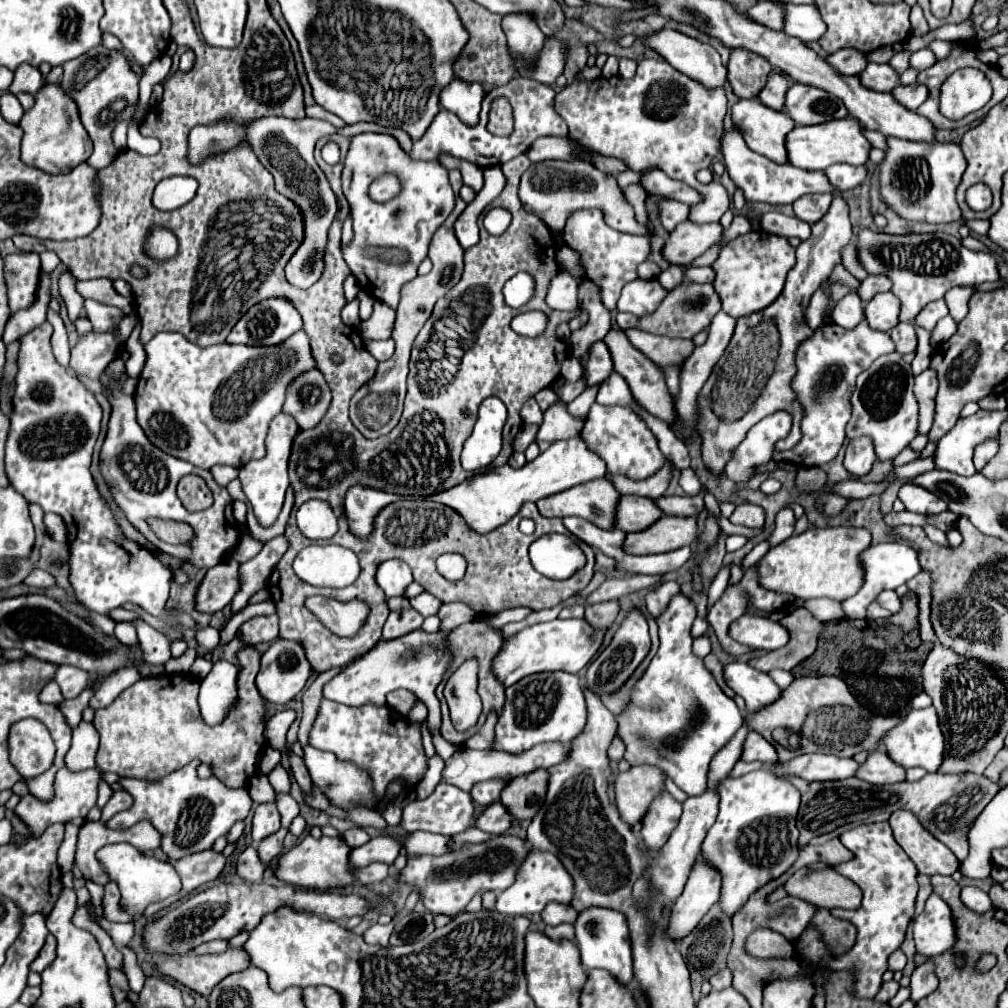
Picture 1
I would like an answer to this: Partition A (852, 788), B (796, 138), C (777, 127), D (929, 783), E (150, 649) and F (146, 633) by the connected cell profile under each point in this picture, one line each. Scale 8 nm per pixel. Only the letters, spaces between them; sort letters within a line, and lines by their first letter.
A D
B
C
E F

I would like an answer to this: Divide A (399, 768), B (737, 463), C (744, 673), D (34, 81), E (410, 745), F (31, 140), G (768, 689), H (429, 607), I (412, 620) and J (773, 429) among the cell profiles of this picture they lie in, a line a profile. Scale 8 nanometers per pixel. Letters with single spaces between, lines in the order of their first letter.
A E
B J
C G
D
F
H
I

